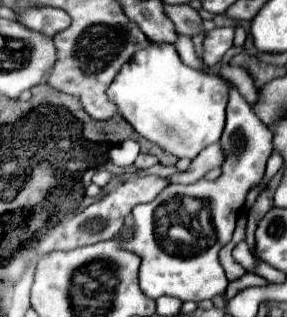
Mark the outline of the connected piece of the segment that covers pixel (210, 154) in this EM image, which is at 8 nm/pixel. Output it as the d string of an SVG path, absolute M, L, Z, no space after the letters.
M215 143L215 145L209 145L205 147L189 165L187 171L183 173L173 173L167 177L169 183L195 183L199 181L209 169L213 167L219 167L223 163L223 153L221 153L221 145Z

